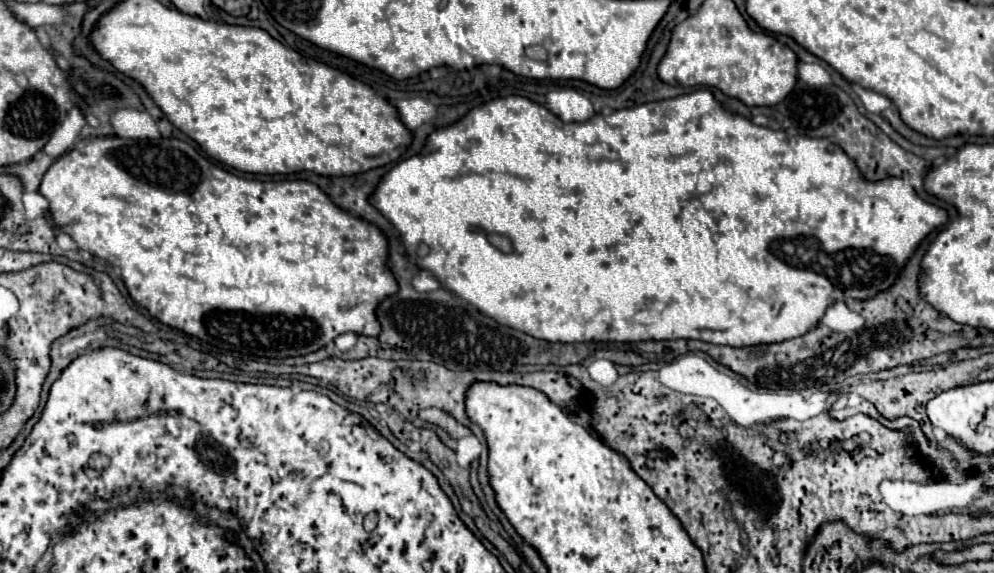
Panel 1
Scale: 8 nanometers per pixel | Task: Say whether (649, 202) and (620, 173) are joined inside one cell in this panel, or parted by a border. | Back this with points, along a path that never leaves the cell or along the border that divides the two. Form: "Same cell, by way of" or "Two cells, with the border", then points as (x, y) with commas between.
Same cell, by way of (633, 182)

